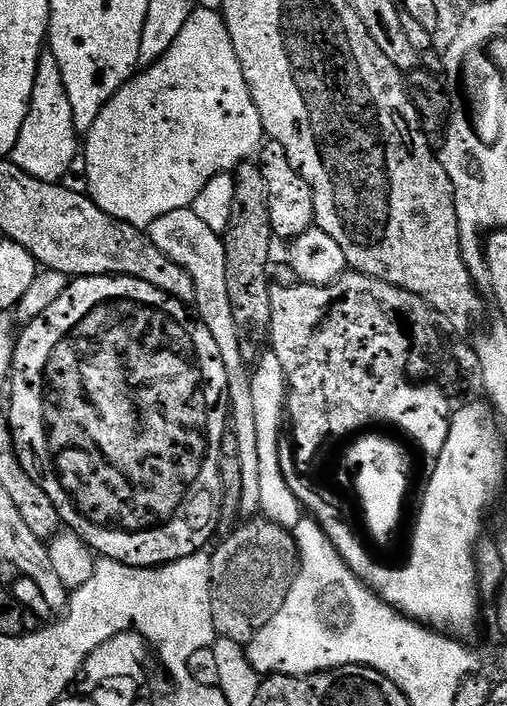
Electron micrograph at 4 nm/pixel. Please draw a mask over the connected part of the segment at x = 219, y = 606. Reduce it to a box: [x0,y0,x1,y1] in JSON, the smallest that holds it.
[211,518,300,645]

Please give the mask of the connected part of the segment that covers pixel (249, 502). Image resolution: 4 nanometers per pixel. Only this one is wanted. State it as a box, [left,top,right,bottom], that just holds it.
[146,208,262,517]

